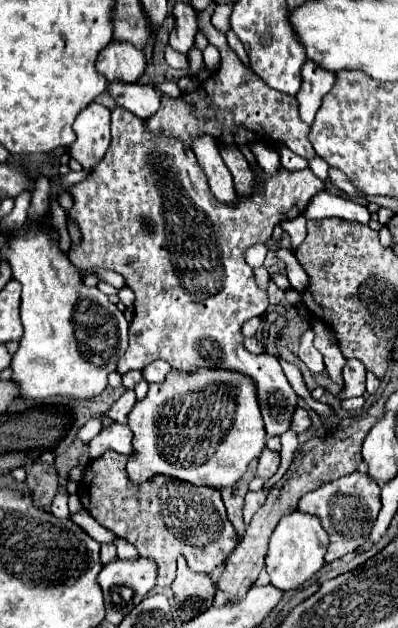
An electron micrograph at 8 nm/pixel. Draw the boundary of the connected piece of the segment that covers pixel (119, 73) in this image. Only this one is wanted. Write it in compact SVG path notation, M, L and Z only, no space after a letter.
M112 41L100 51L96 69L104 73L108 81L120 79L120 81L136 83L144 75L146 59L144 53L138 51L132 43Z

